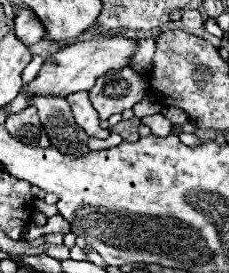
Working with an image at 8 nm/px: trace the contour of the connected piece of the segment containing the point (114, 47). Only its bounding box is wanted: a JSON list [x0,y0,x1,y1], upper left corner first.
[23,34,135,100]

